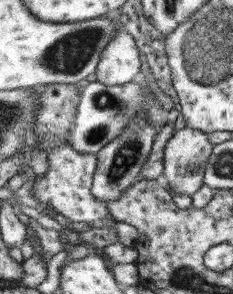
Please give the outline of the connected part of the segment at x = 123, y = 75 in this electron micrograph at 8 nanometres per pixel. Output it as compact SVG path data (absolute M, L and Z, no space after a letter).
M122 27L118 28L114 40L110 40L110 44L106 44L100 52L96 80L110 86L120 86L141 80L140 68L142 60L133 36Z

